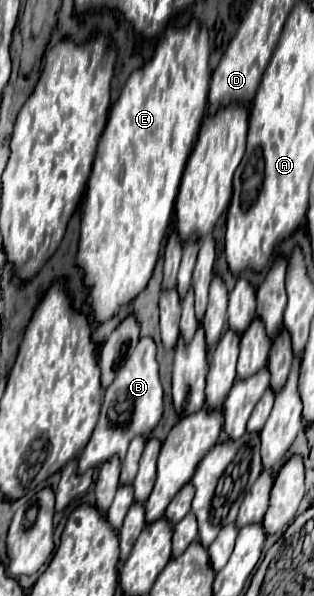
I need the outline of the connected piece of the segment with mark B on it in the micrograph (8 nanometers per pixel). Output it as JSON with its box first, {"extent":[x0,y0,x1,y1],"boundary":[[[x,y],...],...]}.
{"extent":[79,338,163,472],"boundary":[[[141,338],[135,352],[129,356],[129,360],[123,364],[123,368],[111,382],[111,386],[105,390],[99,422],[79,456],[79,472],[85,472],[87,468],[99,468],[105,460],[109,460],[115,454],[123,460],[131,438],[137,434],[147,438],[151,430],[157,426],[161,414],[163,388],[159,382],[159,366],[155,360],[155,342],[151,338]]]}

